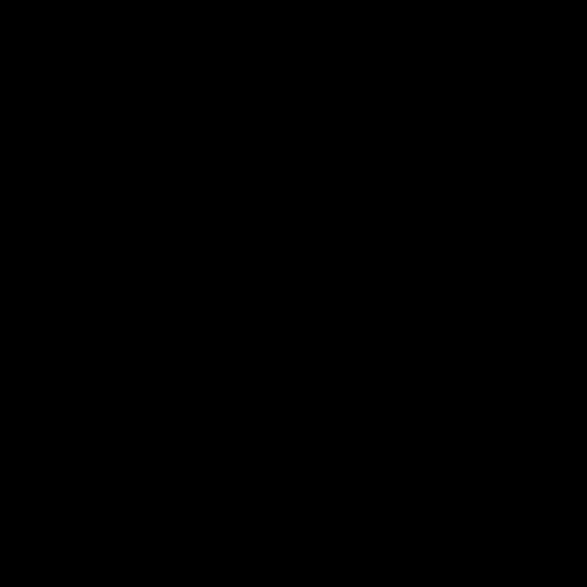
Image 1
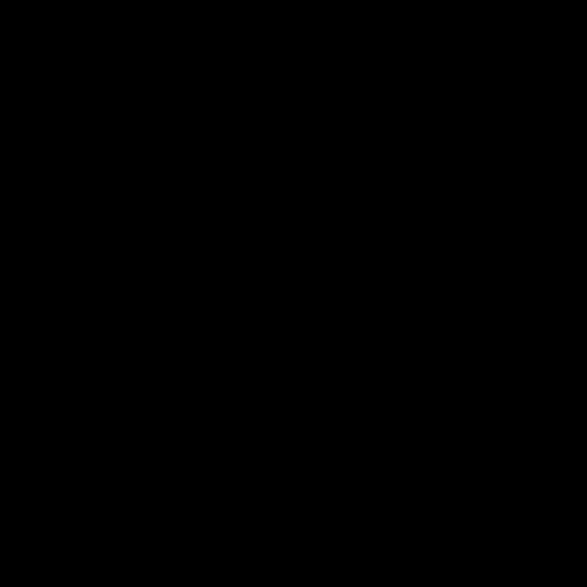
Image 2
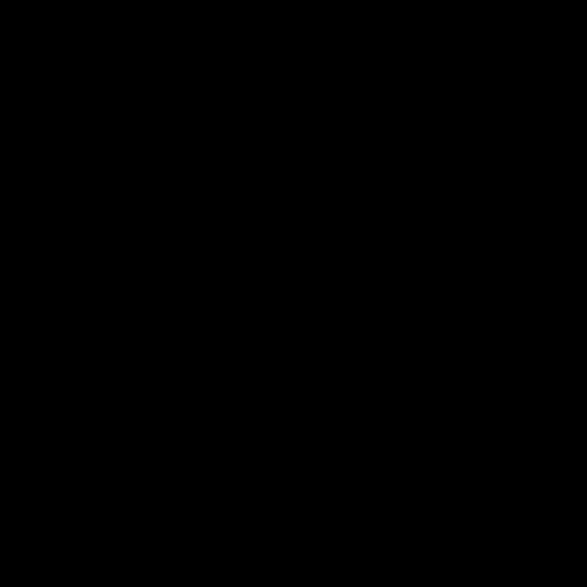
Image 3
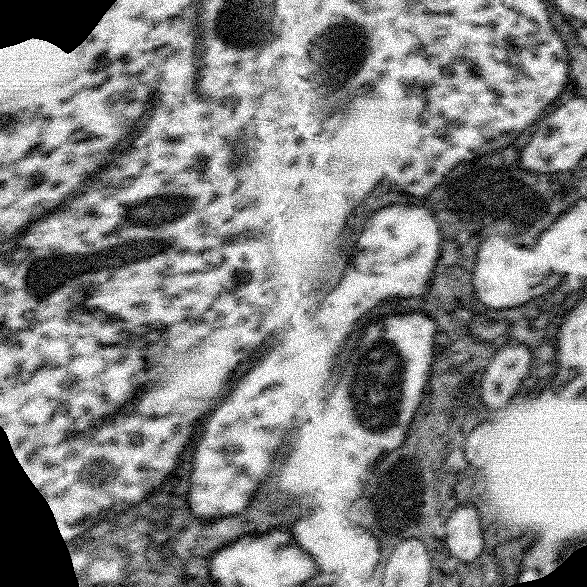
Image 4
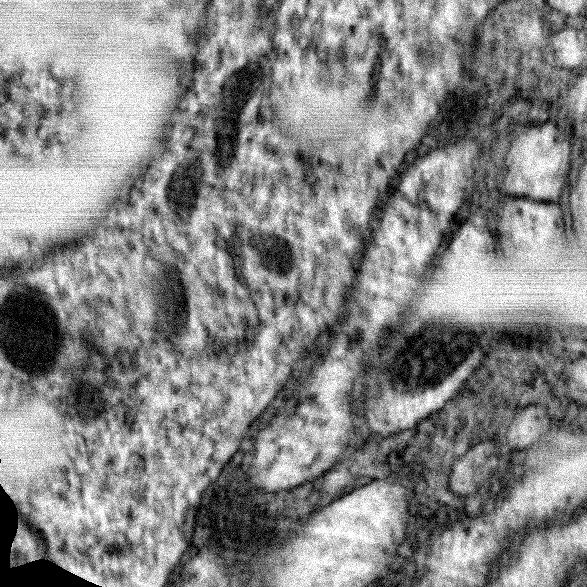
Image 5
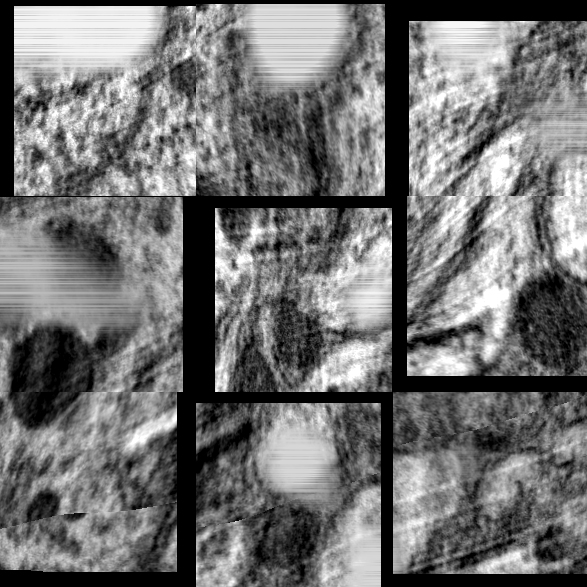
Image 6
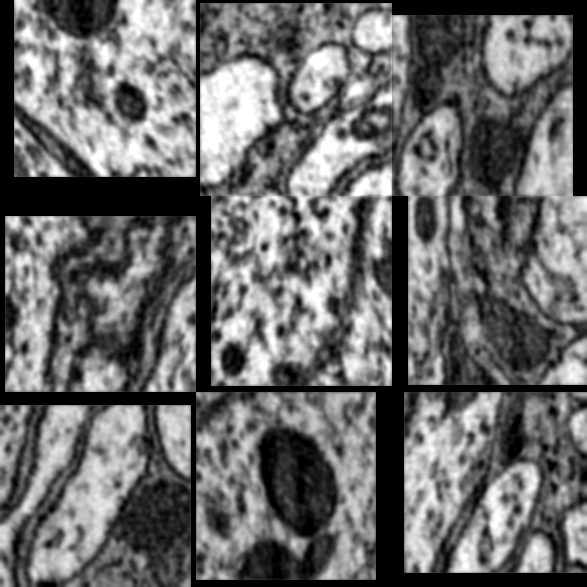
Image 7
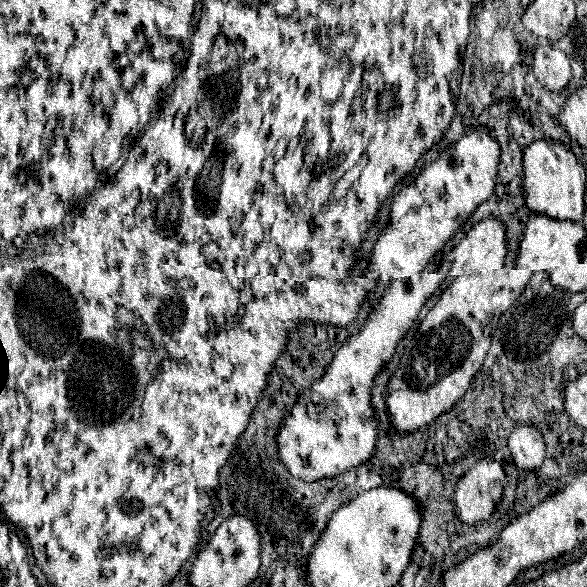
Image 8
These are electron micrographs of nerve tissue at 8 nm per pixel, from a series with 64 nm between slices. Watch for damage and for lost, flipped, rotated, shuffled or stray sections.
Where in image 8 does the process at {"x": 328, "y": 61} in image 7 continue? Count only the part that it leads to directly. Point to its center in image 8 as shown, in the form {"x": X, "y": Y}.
{"x": 474, "y": 498}

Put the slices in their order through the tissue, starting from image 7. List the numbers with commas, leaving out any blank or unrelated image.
7, 6, 8, 4, 5

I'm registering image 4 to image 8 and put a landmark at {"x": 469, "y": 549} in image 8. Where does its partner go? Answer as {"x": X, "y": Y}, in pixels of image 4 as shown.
{"x": 559, "y": 351}

